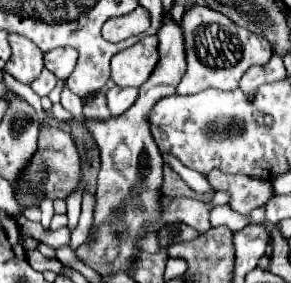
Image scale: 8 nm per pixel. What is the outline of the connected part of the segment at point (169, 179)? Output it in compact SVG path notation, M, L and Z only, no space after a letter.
M164 164L164 196L174 196L174 194L182 194L182 196L192 196L192 198L200 198L200 200L210 200L212 196L198 196L196 192L192 192L186 182L168 166Z

